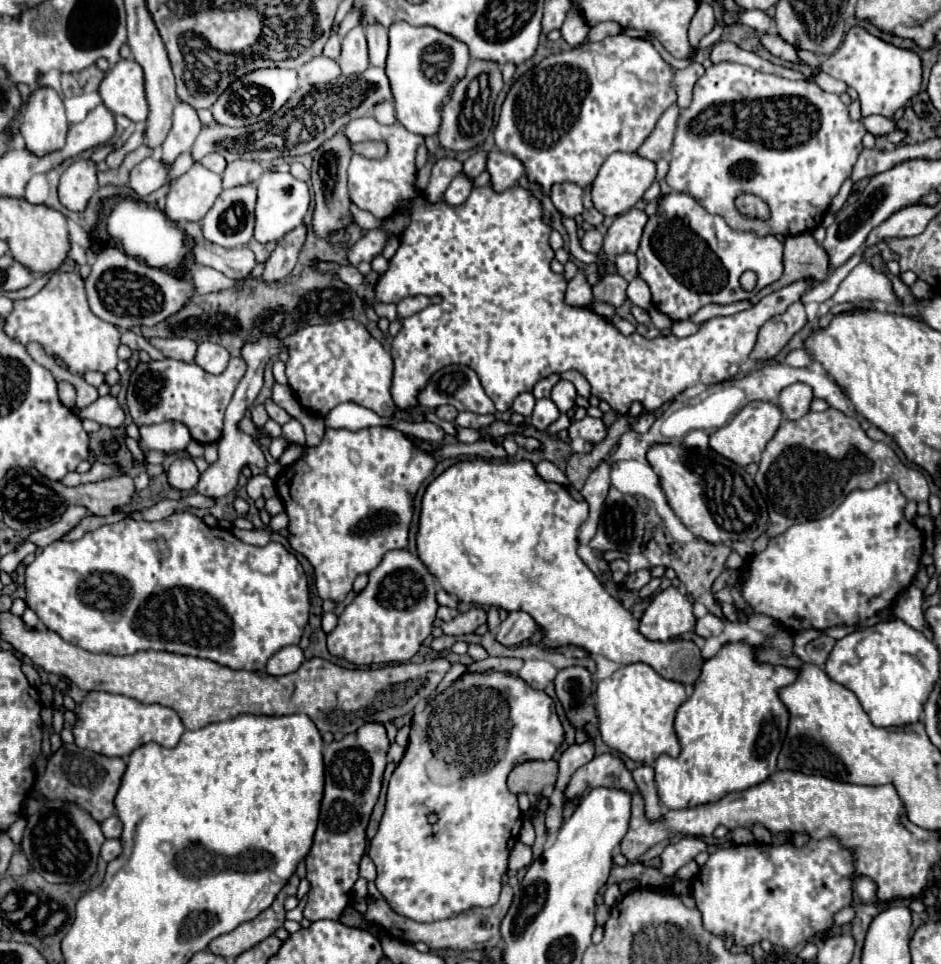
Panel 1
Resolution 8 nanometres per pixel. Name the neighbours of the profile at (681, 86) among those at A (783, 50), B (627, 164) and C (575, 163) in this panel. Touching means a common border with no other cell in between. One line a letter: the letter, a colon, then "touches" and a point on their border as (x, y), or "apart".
A: apart
B: apart
C: touches (673, 86)

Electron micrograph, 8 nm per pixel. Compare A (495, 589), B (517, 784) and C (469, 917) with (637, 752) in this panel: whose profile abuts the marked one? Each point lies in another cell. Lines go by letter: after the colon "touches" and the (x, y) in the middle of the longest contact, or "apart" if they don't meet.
A: touches (656, 671)
B: apart
C: apart

